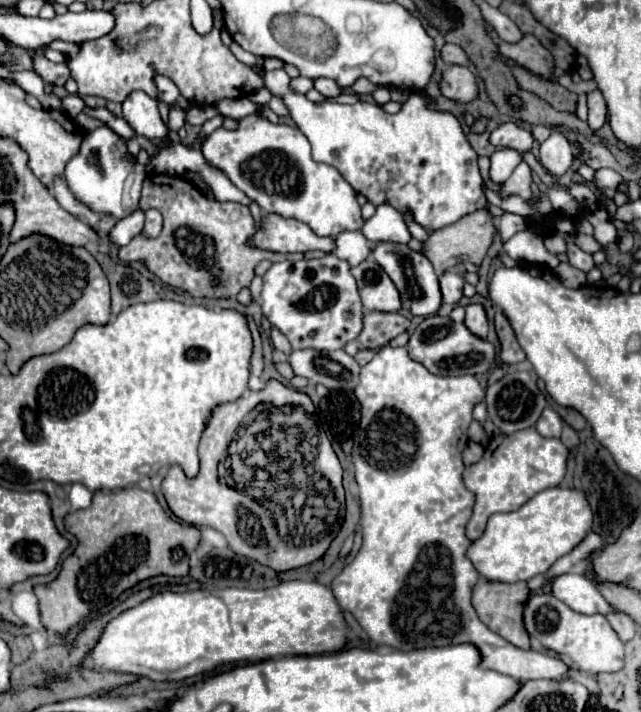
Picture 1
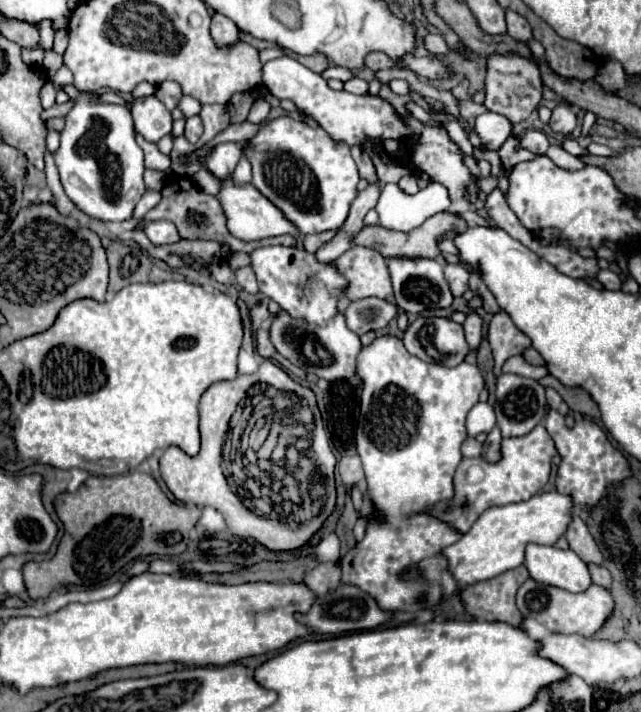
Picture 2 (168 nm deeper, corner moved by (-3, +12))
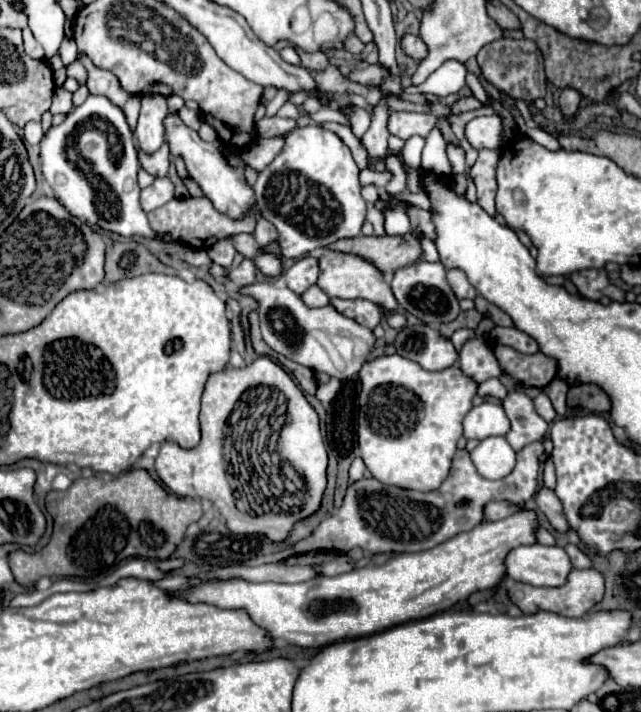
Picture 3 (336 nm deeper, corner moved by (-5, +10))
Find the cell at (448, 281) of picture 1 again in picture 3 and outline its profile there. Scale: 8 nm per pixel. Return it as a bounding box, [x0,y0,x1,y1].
[447,270,477,300]

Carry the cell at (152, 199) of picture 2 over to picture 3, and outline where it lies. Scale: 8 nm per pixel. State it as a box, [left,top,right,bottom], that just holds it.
[141,178,175,212]

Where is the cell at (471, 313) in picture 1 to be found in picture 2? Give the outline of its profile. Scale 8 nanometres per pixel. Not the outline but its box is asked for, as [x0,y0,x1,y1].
[463,312,483,348]

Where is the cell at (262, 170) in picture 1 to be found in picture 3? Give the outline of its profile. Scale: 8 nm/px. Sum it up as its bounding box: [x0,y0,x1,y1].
[253,126,367,258]

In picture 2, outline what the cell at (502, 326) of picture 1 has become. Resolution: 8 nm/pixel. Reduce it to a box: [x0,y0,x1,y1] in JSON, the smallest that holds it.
[489,310,531,376]

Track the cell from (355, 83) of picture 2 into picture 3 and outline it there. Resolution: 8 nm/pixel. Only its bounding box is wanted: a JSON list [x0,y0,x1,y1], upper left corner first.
[401,136,425,172]

